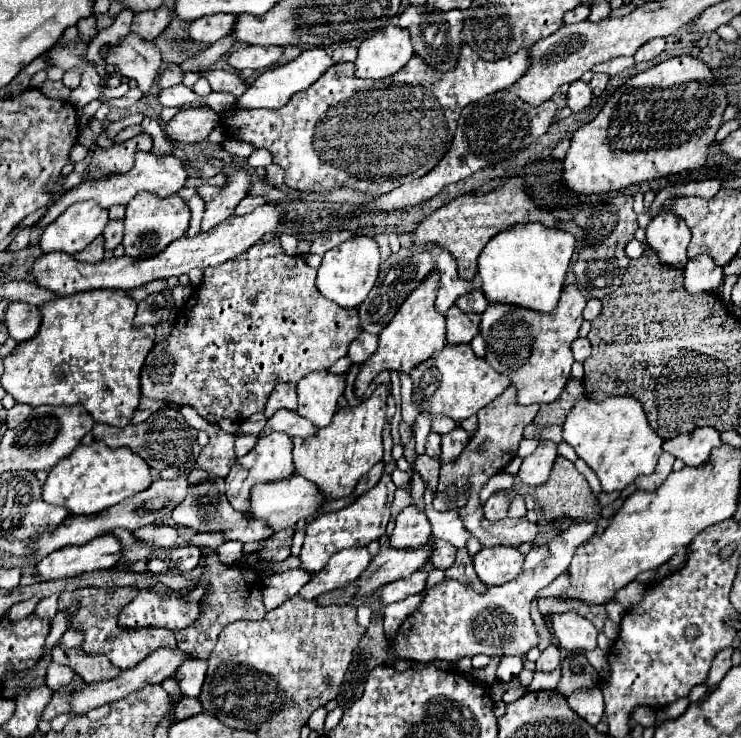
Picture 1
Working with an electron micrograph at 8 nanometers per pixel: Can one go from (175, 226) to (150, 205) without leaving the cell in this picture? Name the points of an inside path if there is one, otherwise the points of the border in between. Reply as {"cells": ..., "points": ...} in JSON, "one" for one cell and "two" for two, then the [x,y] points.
{"cells":"one","points":[[147,219]]}

